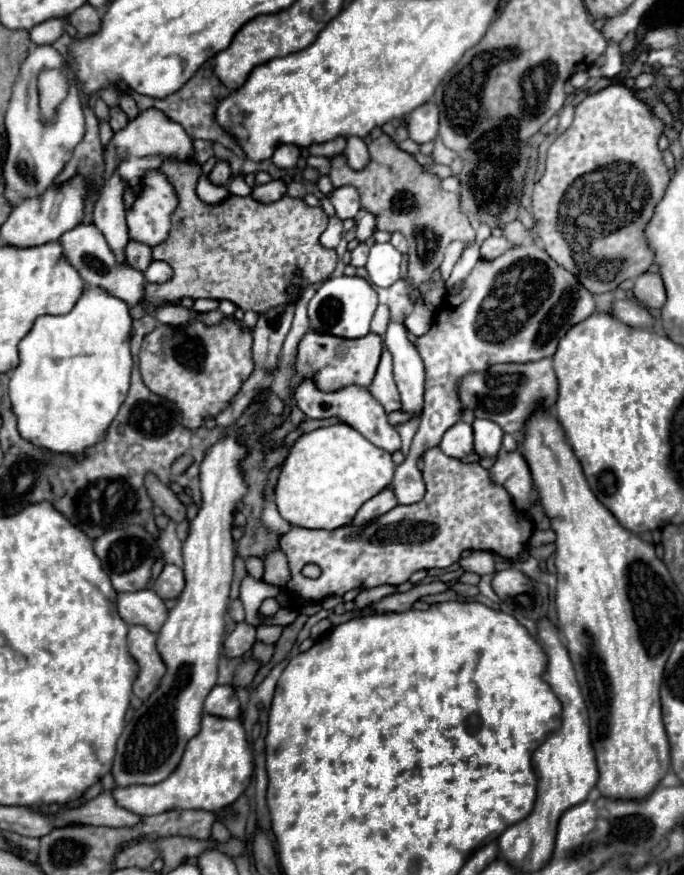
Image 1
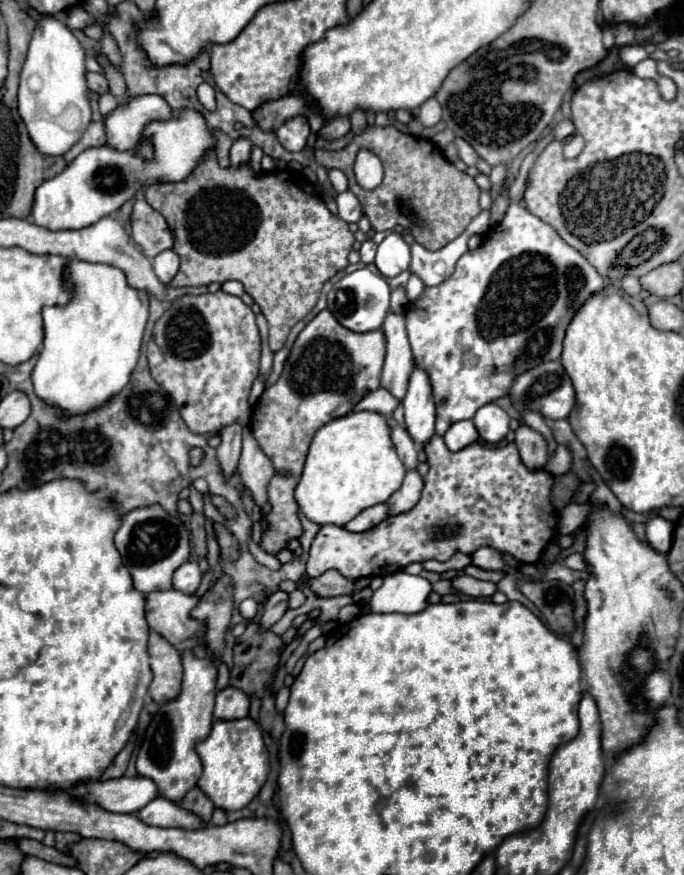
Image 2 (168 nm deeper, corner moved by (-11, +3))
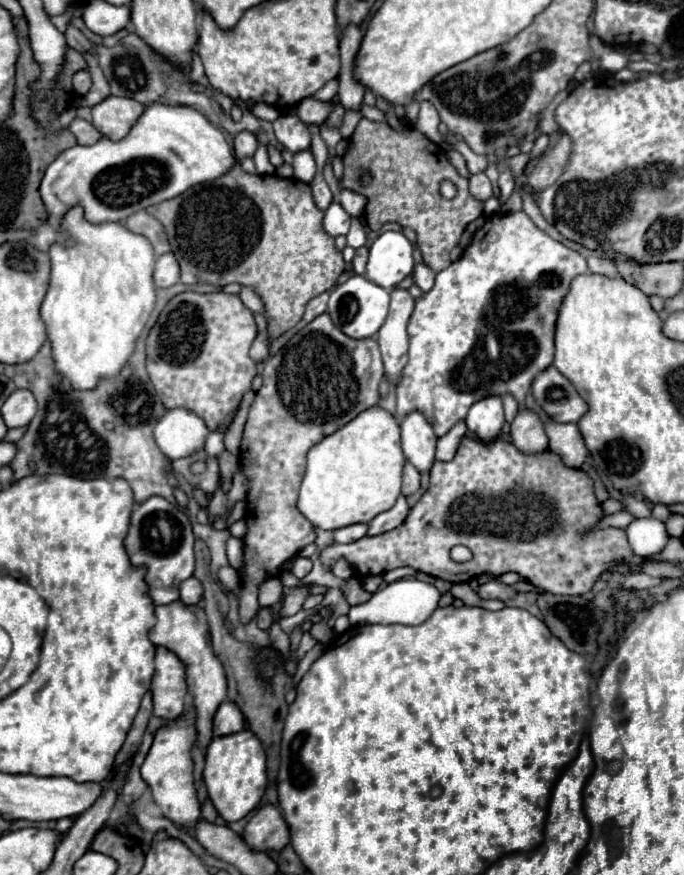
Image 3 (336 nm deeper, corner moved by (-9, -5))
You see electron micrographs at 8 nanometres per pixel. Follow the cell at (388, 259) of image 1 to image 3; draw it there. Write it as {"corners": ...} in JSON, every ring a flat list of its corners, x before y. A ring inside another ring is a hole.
{"corners":[[399,231,381,233,369,247,365,277,383,289,393,289,413,273,413,245]]}

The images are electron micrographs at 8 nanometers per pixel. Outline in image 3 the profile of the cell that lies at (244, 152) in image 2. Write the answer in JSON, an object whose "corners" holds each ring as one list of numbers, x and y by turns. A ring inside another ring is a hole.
{"corners":[[241,131,241,133,237,133,237,135,235,135,235,143,233,143,237,159,251,157,251,155,257,151,257,145,259,145,259,141,257,141,257,135,255,135,255,133,251,133,251,131]]}

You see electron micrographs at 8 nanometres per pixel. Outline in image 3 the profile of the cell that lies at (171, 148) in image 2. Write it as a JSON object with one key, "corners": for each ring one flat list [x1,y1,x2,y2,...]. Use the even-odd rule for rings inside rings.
{"corners":[[147,105,131,131,121,141,109,141,101,137,95,145,75,145,65,149,45,171,41,181,41,197,47,211,53,217,63,217,67,207,81,203,85,209,85,219,91,223,105,223,105,221,125,221,131,213,157,205,161,201,173,199,193,185,213,181,215,177,223,177,229,173,231,167,237,163,229,143,225,141,223,133,207,121,207,117,191,107,173,107,173,105]]}

